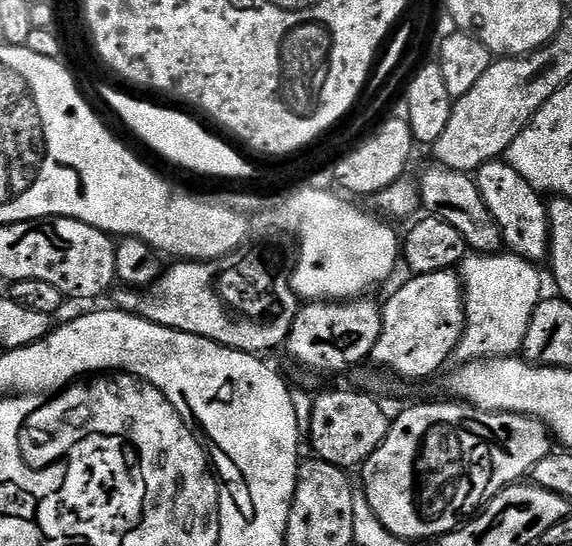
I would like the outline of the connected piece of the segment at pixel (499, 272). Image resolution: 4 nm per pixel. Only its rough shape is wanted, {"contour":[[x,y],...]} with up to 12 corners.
{"contour":[[467,254],[457,358],[522,350],[544,298],[535,264]]}

